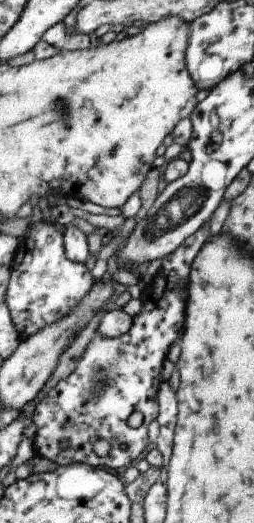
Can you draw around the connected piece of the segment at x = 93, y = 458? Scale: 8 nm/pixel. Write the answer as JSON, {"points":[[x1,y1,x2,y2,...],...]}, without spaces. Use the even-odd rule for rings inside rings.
{"points":[[209,220,196,232,193,232,182,244,179,244,170,254,163,256,159,261,160,268,155,277,148,283,139,295,142,302,140,312,129,319,130,328,117,337,101,337,94,334,87,348,82,354,76,369,64,380,52,387,35,406,30,417,36,426,33,438,33,450,36,455,47,458,57,465,69,465,70,463,82,463,91,467,110,468,118,470,128,466,136,456,142,454,142,450,149,443,146,435,148,424,154,421,158,412,158,385,161,383,160,371,164,356,172,343,175,343,184,330,184,307,186,298,187,276,193,258,198,254,200,247,209,238],[141,412,143,421,138,428,129,428,126,418,131,413],[104,439,110,444,105,456,97,456,92,451,95,440],[64,440,67,446,60,450,60,442]]}

